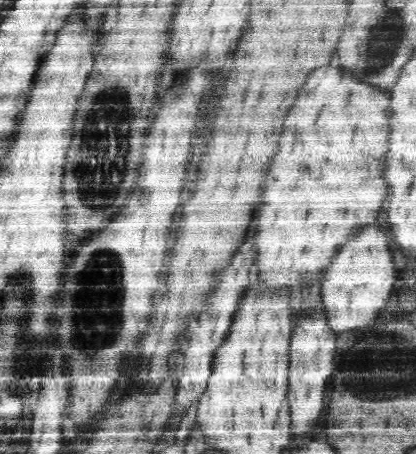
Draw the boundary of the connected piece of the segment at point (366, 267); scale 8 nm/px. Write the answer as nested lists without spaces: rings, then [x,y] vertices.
[[[369,226],[365,232],[359,232],[345,243],[345,248],[336,254],[337,260],[325,272],[325,282],[321,282],[321,296],[323,296],[323,310],[325,324],[333,335],[343,332],[353,332],[361,328],[369,328],[379,318],[377,314],[387,306],[395,284],[393,260],[385,242],[385,234]]]

